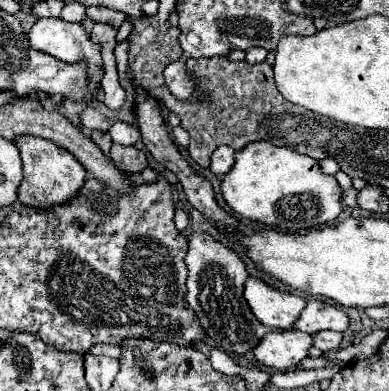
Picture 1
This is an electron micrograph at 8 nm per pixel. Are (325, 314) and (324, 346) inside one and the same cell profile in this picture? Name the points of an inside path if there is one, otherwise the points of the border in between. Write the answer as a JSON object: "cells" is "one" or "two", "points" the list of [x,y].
{"cells":"two","points":[[312,335],[314,335],[314,333],[319,333],[320,331],[325,330],[332,330],[343,333]]}

